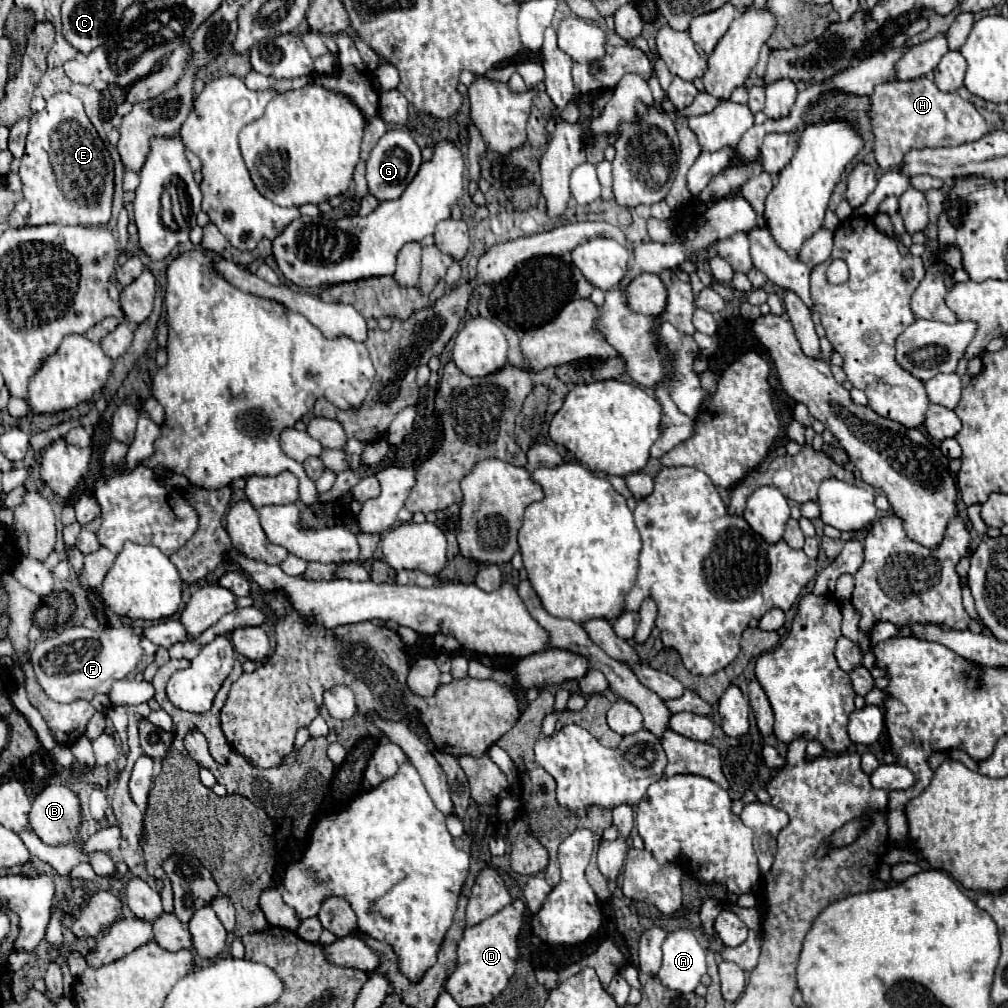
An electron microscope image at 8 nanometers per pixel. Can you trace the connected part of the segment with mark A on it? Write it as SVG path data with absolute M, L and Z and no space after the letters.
M679 929L663 941L663 963L657 973L667 989L691 993L707 973L705 951L689 929Z

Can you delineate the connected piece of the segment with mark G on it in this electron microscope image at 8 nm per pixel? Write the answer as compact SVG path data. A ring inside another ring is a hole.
M389 129L379 143L373 147L369 159L367 159L367 185L369 193L377 197L377 201L387 201L387 199L397 199L405 191L405 187L411 183L415 177L419 165L423 163L421 159L421 149L413 141L413 137L403 131L403 129Z

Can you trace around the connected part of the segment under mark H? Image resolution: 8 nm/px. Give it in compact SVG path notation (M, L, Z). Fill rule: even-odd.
M927 77L911 81L887 81L885 85L877 85L869 99L869 119L875 137L873 153L883 171L901 167L905 151L913 147L963 145L981 139L989 131L987 121L979 115L971 101L959 97L959 93L939 91L937 85Z

